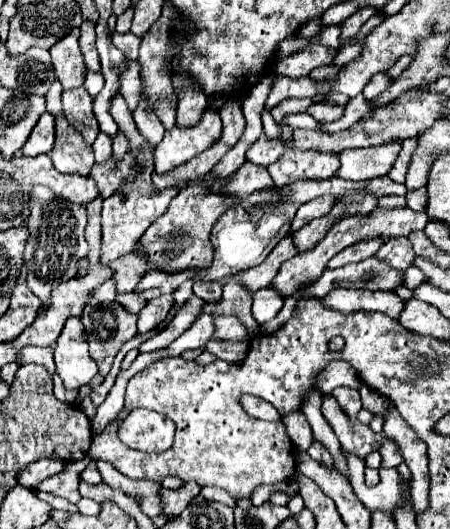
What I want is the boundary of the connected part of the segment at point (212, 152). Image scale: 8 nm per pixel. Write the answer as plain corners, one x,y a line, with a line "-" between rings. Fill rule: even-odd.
221,141
215,143
211,149
205,149
201,155
195,155
193,159
189,159
187,163
173,167
171,171
157,175
153,173
153,183
155,187
171,187
173,183
183,183
183,181
193,181
193,179
201,179
203,175
207,175
221,159
223,155
229,151
231,147
221,147

